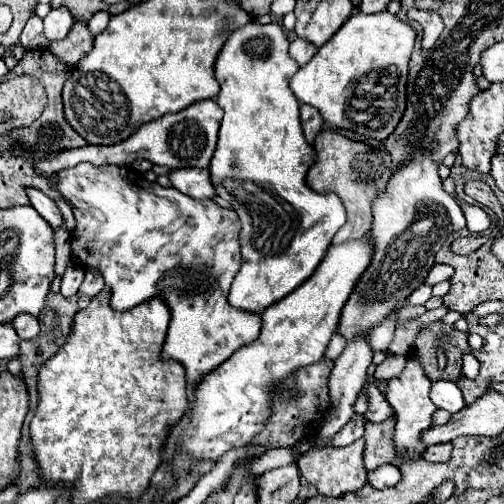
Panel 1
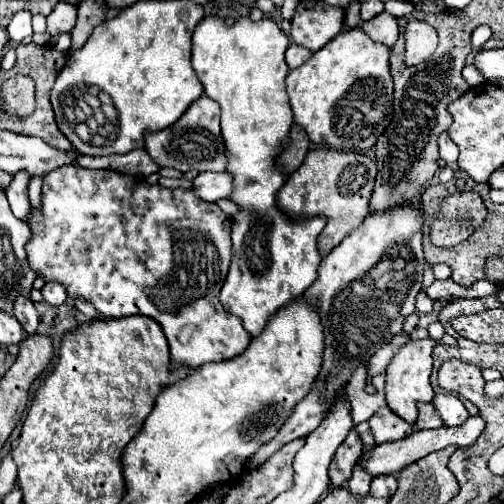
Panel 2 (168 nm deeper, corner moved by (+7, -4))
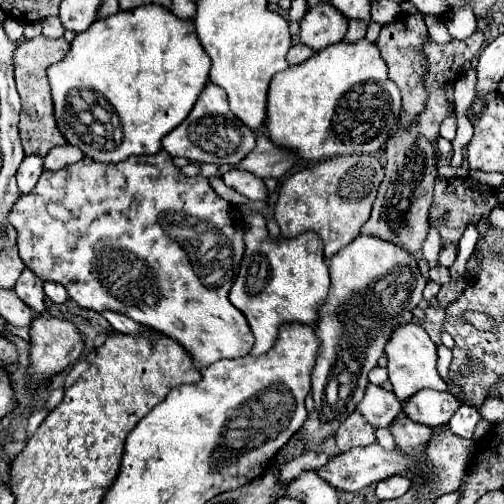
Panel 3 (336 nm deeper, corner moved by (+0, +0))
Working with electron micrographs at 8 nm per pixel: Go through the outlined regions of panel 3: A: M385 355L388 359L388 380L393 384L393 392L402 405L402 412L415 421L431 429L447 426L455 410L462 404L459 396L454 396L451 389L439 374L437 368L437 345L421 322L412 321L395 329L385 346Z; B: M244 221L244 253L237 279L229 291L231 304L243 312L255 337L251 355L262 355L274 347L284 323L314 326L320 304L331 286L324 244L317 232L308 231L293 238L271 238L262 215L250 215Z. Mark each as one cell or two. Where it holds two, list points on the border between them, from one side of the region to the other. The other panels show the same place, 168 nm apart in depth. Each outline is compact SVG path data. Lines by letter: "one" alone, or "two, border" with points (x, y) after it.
A: two, border (450, 390), (419, 389), (402, 405)
B: one

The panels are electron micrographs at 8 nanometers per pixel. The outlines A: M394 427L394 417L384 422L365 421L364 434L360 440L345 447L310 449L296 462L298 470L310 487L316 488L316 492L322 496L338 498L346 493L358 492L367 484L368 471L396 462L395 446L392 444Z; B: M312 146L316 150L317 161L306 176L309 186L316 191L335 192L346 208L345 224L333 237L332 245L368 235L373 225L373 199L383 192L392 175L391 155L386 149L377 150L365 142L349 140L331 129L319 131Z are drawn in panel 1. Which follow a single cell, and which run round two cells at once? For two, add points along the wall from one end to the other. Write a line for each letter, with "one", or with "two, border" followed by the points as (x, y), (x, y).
A: two, border (362, 436), (364, 440), (362, 458), (364, 468), (367, 471)
B: one

